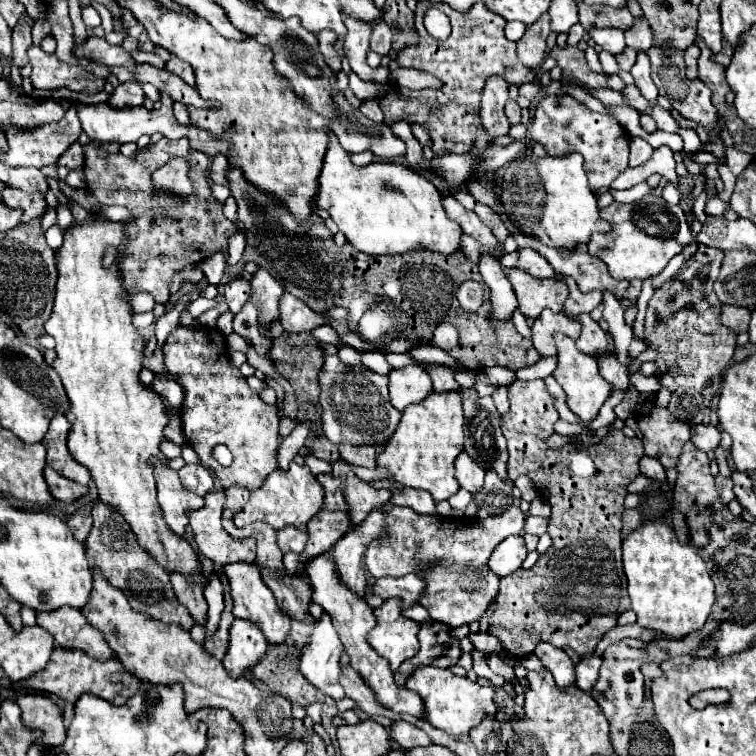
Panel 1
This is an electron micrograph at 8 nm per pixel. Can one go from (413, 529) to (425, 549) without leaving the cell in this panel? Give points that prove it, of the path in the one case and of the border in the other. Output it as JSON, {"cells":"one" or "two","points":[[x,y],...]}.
{"cells":"one","points":[[423,536]]}

